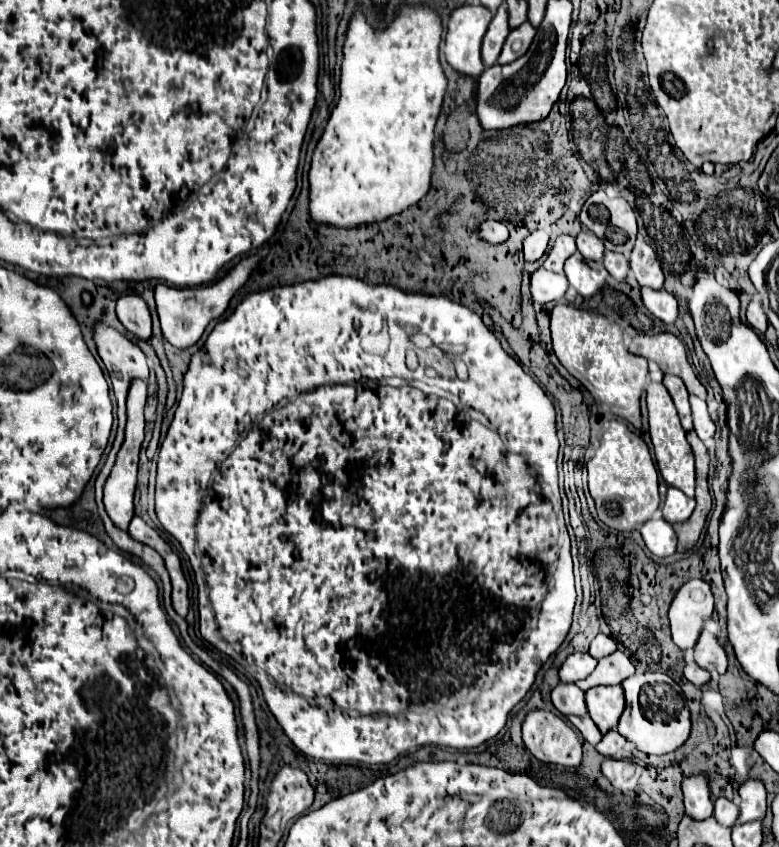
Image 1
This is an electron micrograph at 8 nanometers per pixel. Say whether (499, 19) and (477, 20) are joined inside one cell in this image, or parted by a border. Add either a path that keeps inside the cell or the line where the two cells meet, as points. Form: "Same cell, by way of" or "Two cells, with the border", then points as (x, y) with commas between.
Two cells, with the border (485, 68), (481, 57), (482, 40), (484, 34), (486, 34), (487, 32), (490, 22), (492, 21), (493, 13)

